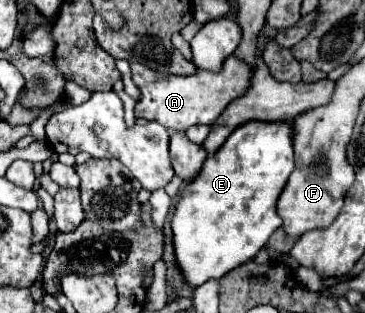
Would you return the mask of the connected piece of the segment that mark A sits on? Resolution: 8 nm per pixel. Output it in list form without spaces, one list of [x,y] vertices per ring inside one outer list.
[[[228,57],[218,73],[198,69],[194,75],[186,75],[186,77],[182,75],[162,77],[152,69],[140,63],[134,63],[132,81],[142,91],[140,99],[136,101],[136,117],[158,121],[160,125],[172,131],[186,131],[188,127],[198,125],[198,123],[212,125],[234,97],[240,97],[240,93],[246,93],[250,75],[252,71],[248,69],[248,65],[236,57]]]

